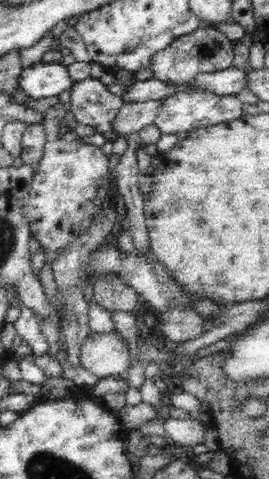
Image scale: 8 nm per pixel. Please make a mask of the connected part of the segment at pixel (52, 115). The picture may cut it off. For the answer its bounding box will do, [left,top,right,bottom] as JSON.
[22,96,110,265]

